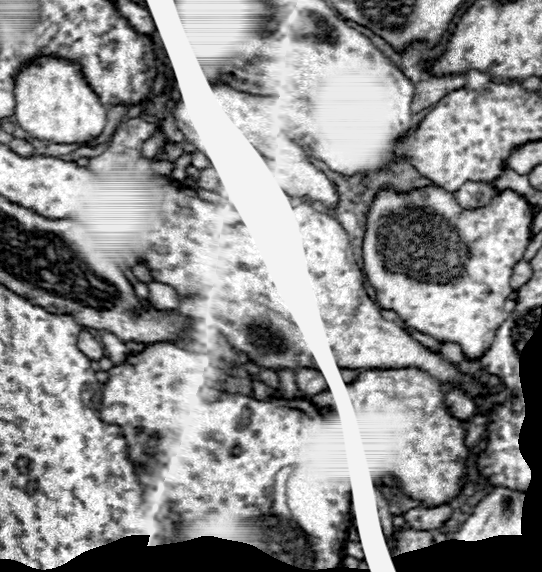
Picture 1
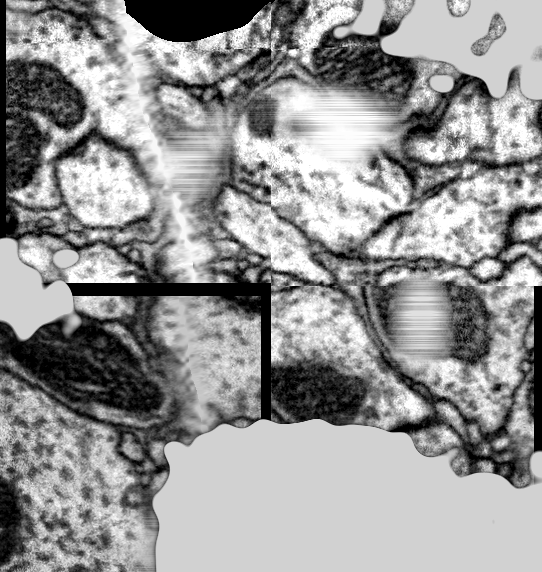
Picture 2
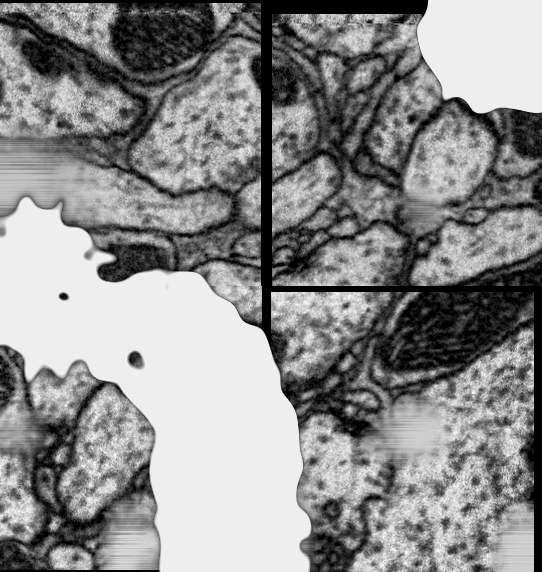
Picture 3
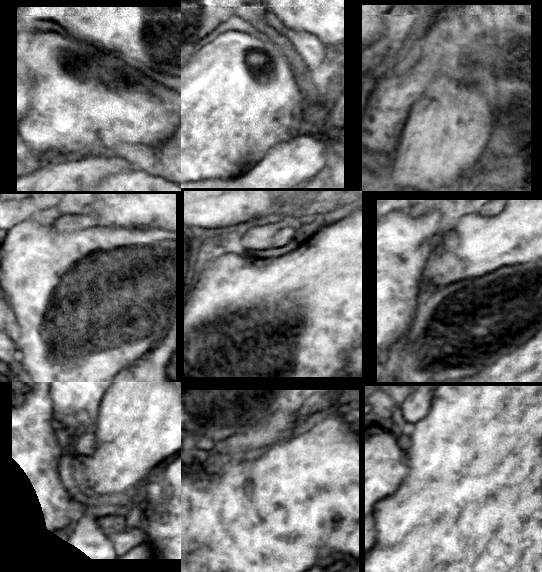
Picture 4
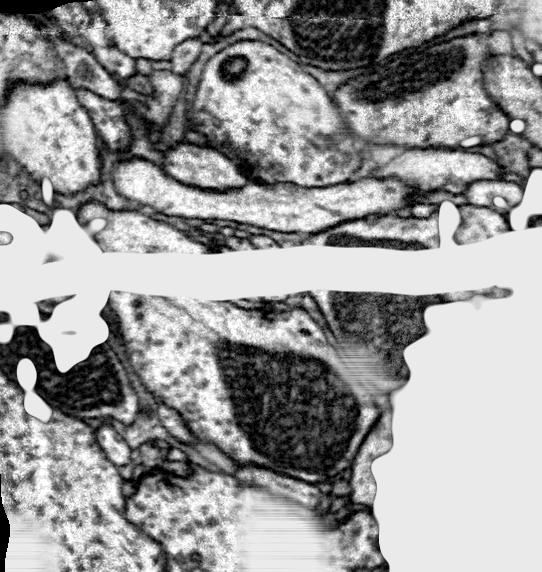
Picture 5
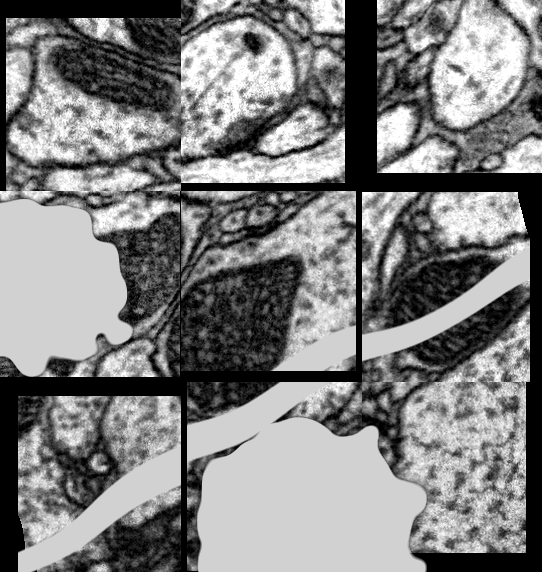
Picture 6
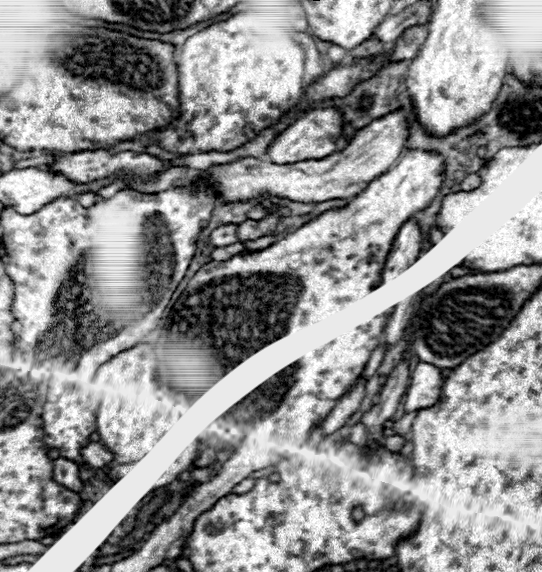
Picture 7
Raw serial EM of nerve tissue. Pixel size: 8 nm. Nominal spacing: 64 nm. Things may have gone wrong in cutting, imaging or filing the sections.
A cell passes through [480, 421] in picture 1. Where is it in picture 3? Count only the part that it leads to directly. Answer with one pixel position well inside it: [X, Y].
[45, 480]

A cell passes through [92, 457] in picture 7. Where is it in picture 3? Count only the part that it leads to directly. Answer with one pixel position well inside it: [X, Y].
[61, 454]

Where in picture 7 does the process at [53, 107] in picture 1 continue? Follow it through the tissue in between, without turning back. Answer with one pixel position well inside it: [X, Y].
[458, 74]

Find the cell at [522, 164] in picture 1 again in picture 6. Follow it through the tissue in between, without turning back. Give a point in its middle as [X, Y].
[101, 184]

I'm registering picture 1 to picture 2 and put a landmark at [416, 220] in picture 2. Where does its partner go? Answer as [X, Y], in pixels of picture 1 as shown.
[409, 132]

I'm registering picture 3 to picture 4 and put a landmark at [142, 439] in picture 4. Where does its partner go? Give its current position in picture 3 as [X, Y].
[120, 450]

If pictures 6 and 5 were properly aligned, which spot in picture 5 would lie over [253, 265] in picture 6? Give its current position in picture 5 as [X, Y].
[258, 339]

